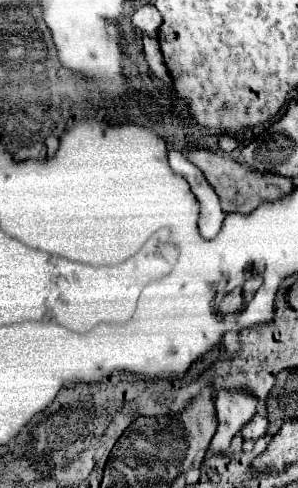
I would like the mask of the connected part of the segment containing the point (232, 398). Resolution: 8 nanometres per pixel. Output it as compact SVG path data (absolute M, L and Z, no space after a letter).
M220 389L216 393L216 417L218 431L210 443L212 453L228 449L232 437L254 417L258 397L248 389Z

